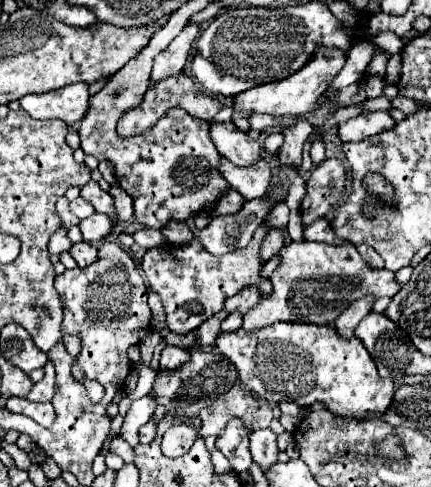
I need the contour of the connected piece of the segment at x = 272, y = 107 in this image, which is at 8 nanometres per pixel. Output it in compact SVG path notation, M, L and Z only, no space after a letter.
M318 48L314 58L296 74L288 76L286 80L262 84L258 88L250 88L246 92L240 92L234 102L232 102L232 122L242 130L250 130L250 114L272 114L272 116L294 116L294 114L308 114L316 110L316 100L322 96L330 80L342 70L346 62L346 54L342 50L328 50L328 48Z

